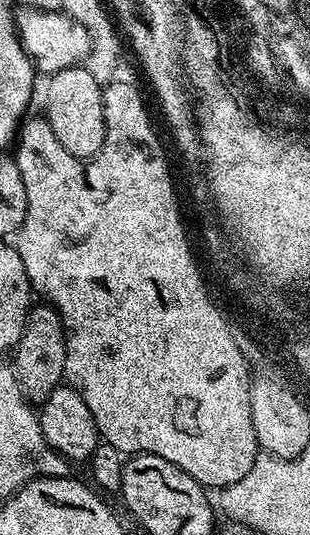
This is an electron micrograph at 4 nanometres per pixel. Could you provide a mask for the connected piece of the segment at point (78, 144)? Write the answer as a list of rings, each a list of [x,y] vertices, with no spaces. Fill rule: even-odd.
[[[85,66],[65,68],[49,73],[46,84],[46,112],[44,118],[52,126],[52,134],[68,154],[81,160],[97,156],[106,133],[106,110],[104,88]]]

